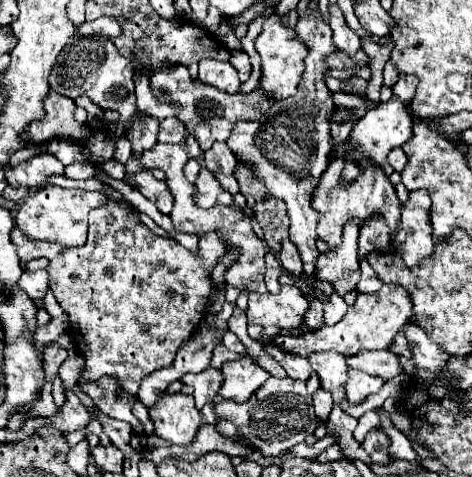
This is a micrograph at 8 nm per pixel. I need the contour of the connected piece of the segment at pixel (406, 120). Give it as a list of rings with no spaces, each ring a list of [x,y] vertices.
[[[391,97],[387,103],[379,103],[379,107],[367,111],[363,115],[363,119],[357,121],[357,125],[353,127],[353,131],[347,139],[347,145],[351,149],[361,149],[373,163],[381,165],[387,159],[387,155],[391,153],[391,149],[403,147],[403,143],[407,143],[411,139],[411,135],[413,135],[411,127],[413,127],[413,119],[407,111],[407,105],[403,105],[397,97]]]

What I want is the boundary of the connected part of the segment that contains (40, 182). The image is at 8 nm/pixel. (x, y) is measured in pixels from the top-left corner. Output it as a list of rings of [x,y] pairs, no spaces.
[[[39,153],[29,157],[27,161],[19,163],[17,167],[9,167],[5,171],[5,177],[9,181],[11,187],[19,189],[19,187],[29,187],[39,191],[41,187],[45,187],[49,183],[49,177],[53,175],[63,175],[63,163],[49,155],[49,153]]]

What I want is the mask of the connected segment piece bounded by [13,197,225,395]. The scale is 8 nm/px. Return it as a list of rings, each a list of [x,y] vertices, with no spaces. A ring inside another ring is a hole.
[[[107,197],[103,207],[95,207],[89,213],[89,237],[83,247],[61,247],[47,241],[31,241],[19,229],[13,233],[13,241],[19,247],[19,257],[25,259],[49,259],[49,287],[67,313],[71,323],[71,333],[75,335],[77,349],[85,359],[83,379],[99,379],[103,375],[113,375],[119,379],[121,387],[129,395],[137,395],[141,381],[167,365],[173,363],[179,347],[191,339],[199,321],[207,315],[211,285],[209,273],[217,265],[217,259],[225,253],[223,243],[215,233],[199,237],[201,259],[195,259],[183,245],[175,239],[165,239],[149,231],[141,223],[141,211],[137,211],[125,199],[117,201]]]

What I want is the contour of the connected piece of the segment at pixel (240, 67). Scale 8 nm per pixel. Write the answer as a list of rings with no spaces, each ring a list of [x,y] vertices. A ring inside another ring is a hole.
[[[233,49],[231,51],[231,59],[229,63],[239,71],[239,79],[241,81],[247,81],[247,77],[251,75],[251,63],[249,63],[249,55],[245,51],[237,51]]]

